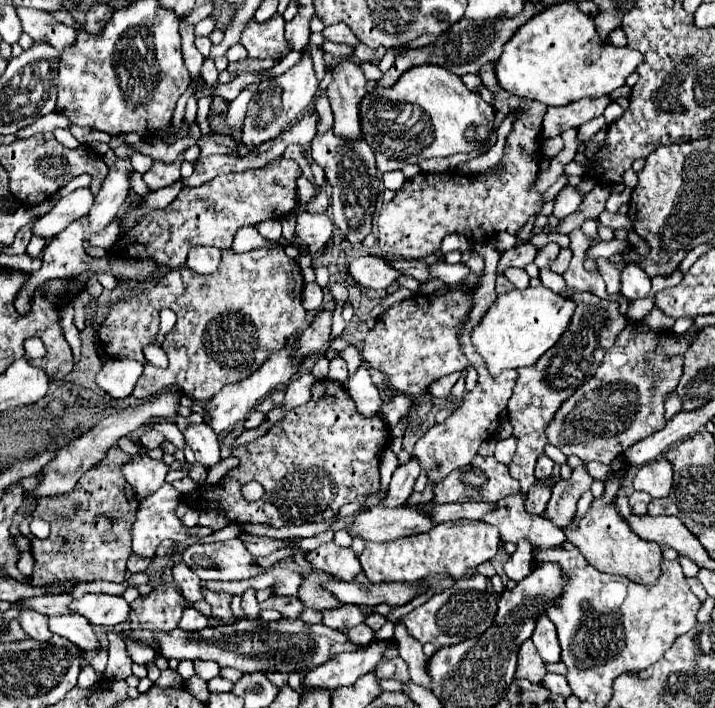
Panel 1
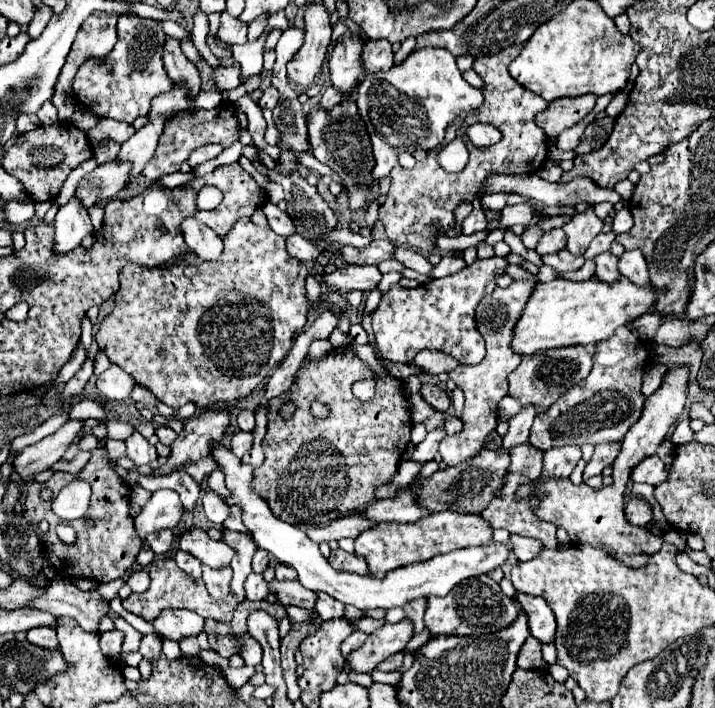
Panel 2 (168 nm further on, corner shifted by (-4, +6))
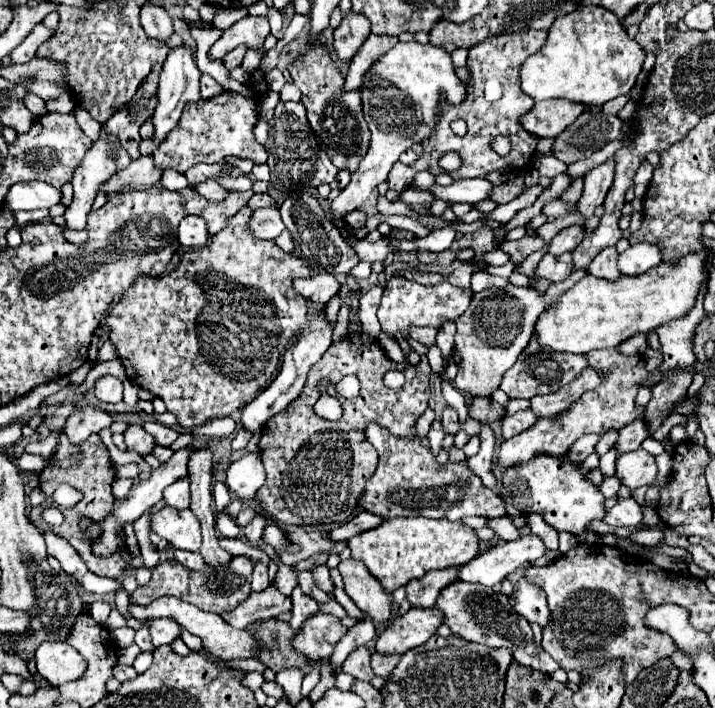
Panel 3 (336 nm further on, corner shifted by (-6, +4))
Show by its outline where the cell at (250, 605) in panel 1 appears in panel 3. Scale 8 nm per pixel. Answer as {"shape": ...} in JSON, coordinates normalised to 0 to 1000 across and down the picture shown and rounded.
{"shape":[[[358,797],[355,808],[352,808],[352,822],[350,822],[352,836],[366,836],[366,833],[375,831],[375,825],[378,825],[378,819],[375,819],[375,802],[369,797]]]}

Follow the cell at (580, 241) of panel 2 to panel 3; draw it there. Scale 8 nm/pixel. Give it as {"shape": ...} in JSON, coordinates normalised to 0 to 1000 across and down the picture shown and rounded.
{"shape":[[[848,226],[842,234],[817,246],[817,271],[808,282],[808,299],[817,305],[814,322],[820,322],[820,311],[831,305],[831,294],[845,285],[845,277],[859,251],[859,226]]]}

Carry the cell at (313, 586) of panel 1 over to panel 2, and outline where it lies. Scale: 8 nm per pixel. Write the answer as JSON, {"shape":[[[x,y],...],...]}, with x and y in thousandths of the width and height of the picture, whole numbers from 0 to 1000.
{"shape":[[[380,819],[375,825],[375,836],[380,836],[386,842],[386,850],[397,853],[397,856],[408,853],[408,856],[417,856],[417,859],[436,862],[439,850],[442,850],[442,839],[436,833],[428,833],[420,822]]]}

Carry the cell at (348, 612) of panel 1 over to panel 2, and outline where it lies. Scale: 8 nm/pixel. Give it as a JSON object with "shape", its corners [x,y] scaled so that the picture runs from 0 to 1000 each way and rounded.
{"shape":[[[445,836],[445,847],[442,847],[439,862],[445,864],[445,870],[450,876],[464,876],[464,873],[478,873],[481,870],[481,853],[467,847],[464,842],[459,842],[453,836]]]}

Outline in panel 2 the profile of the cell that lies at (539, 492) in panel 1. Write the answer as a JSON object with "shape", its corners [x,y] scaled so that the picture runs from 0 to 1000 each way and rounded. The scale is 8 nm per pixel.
{"shape":[[[786,630],[772,633],[761,638],[761,664],[758,672],[778,672],[778,675],[794,675],[800,664],[806,661],[808,650],[814,647],[814,638],[808,630]]]}

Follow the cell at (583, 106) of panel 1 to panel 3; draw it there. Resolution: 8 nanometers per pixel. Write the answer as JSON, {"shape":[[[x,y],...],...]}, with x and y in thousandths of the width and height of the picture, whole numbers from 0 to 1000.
{"shape":[[[789,138],[750,144],[747,155],[730,164],[730,178],[752,195],[778,195],[797,175],[803,175],[817,155],[820,150]]]}

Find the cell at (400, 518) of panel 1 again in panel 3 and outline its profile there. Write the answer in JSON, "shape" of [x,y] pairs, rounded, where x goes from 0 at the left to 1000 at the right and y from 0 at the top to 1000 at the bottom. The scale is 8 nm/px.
{"shape":[[[403,743],[400,751],[417,771],[422,771],[422,782],[392,782],[397,797],[414,797],[417,791],[436,788],[448,780],[453,782],[476,782],[487,766],[464,763],[456,749],[431,749],[431,743]]]}

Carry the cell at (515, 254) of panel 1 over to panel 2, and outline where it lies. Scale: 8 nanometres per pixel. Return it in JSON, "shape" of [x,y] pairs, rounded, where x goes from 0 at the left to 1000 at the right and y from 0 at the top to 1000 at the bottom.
{"shape":[[[691,362],[683,367],[666,367],[663,373],[652,376],[638,387],[629,387],[615,395],[601,395],[582,407],[565,407],[559,401],[545,404],[545,410],[531,424],[529,438],[520,444],[520,463],[531,500],[540,508],[557,511],[557,508],[579,508],[579,503],[593,492],[610,492],[624,500],[632,500],[635,506],[643,508],[643,514],[671,514],[680,497],[677,497],[677,477],[666,466],[666,455],[663,455],[666,429],[694,407],[694,390],[705,387],[708,376],[710,370],[705,364]]]}

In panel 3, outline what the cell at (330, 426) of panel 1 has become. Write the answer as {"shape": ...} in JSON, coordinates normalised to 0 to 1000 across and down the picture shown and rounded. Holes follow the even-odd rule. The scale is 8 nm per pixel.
{"shape":[[[490,472],[481,480],[476,480],[473,486],[464,486],[456,500],[448,506],[448,511],[442,511],[434,525],[431,525],[431,537],[428,545],[422,551],[422,556],[403,571],[400,582],[392,582],[389,588],[378,590],[372,596],[372,602],[366,605],[366,619],[361,627],[361,638],[366,647],[366,655],[372,661],[372,681],[366,684],[366,689],[361,692],[361,703],[366,703],[366,709],[372,709],[372,720],[378,720],[378,726],[383,726],[383,732],[389,732],[389,737],[394,737],[397,743],[436,743],[436,740],[481,740],[490,732],[498,729],[498,718],[501,709],[509,698],[512,689],[512,678],[523,669],[526,658],[529,658],[529,638],[526,633],[512,621],[512,602],[517,596],[526,596],[537,605],[545,607],[548,616],[554,619],[568,619],[568,621],[579,621],[582,610],[582,593],[585,588],[599,576],[599,565],[601,565],[601,517],[599,517],[599,506],[590,503],[590,508],[585,511],[585,517],[571,517],[571,514],[554,514],[548,511],[540,497],[531,492],[529,480],[523,480],[515,472]],[[543,523],[559,523],[568,531],[568,542],[557,551],[545,551],[537,545],[534,531]],[[484,528],[495,528],[503,537],[503,556],[492,565],[476,562],[470,554],[470,542],[484,531]],[[448,537],[459,537],[459,548],[456,554],[462,559],[470,559],[478,568],[481,576],[481,588],[470,596],[459,596],[450,593],[445,588],[439,588],[439,568],[448,559],[448,548],[445,540]]]}

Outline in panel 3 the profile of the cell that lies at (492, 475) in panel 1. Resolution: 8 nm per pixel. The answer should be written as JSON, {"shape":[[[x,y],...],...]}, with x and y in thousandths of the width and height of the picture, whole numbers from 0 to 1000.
{"shape":[[[596,576],[596,582],[582,596],[582,621],[562,624],[548,616],[543,638],[531,647],[529,661],[517,681],[512,684],[512,698],[506,701],[503,715],[520,726],[534,732],[557,732],[557,729],[596,729],[596,732],[627,732],[629,737],[646,734],[652,729],[677,729],[677,732],[699,732],[708,729],[702,706],[685,695],[674,678],[657,664],[655,653],[624,653],[613,655],[601,633],[587,627],[587,619],[599,613],[607,596],[607,579]]]}

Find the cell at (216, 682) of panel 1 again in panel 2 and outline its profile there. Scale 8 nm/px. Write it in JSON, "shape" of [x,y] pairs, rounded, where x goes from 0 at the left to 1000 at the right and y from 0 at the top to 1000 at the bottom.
{"shape":[[[338,941],[338,944],[319,944],[313,946],[313,955],[319,960],[319,966],[324,972],[338,972],[341,966],[347,966],[347,960],[358,952],[358,944],[352,941]]]}

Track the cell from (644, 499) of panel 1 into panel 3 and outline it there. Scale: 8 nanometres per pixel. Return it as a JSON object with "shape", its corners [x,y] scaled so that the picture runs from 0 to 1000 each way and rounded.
{"shape":[[[870,703],[859,718],[848,723],[845,737],[856,743],[890,743],[901,732],[898,715],[887,703]]]}

